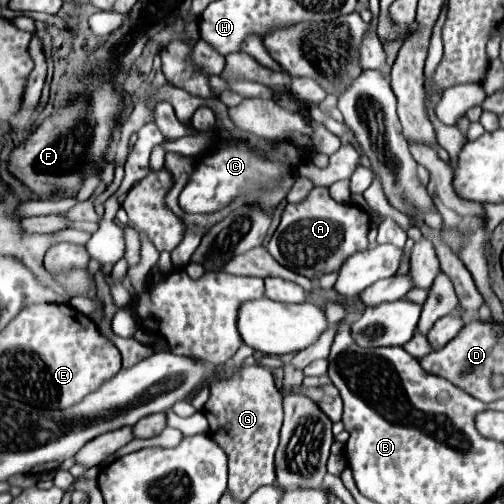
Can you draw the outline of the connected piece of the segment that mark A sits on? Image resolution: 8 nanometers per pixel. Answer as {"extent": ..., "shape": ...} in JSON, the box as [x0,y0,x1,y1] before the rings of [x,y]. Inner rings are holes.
{"extent":[267,188,371,280],"shape":[[[313,188],[301,204],[287,204],[267,250],[285,268],[315,280],[323,274],[335,272],[355,252],[367,250],[367,232],[371,216],[357,204],[341,204],[329,196],[327,188]]]}

